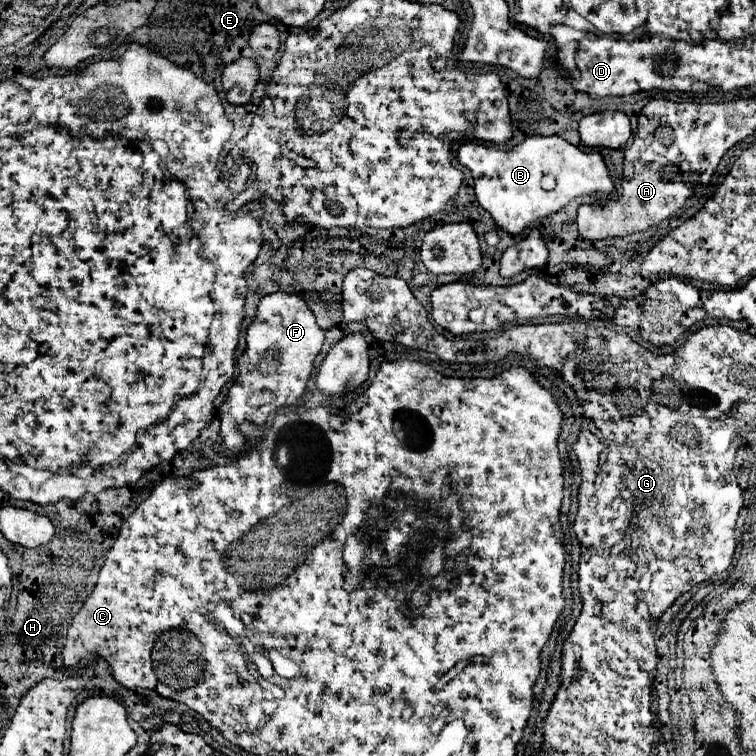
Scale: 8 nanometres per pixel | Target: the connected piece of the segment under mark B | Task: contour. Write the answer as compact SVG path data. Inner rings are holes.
M531 136L509 150L463 144L457 152L457 160L471 170L479 204L493 216L497 226L511 236L517 236L537 220L559 212L577 196L613 192L613 180L603 156L599 152L583 152L561 136ZM547 174L555 178L553 190L541 186L541 180Z

